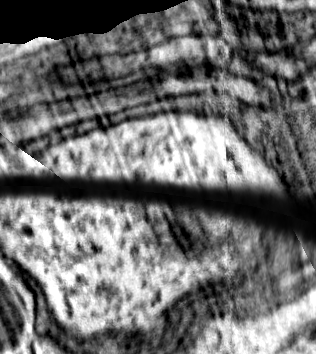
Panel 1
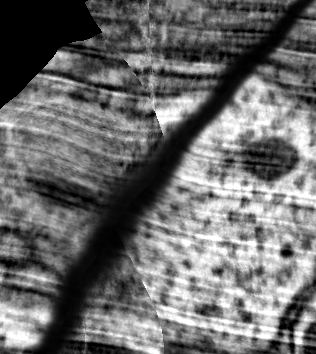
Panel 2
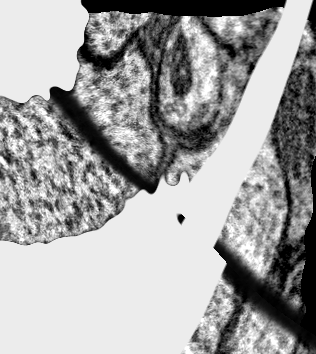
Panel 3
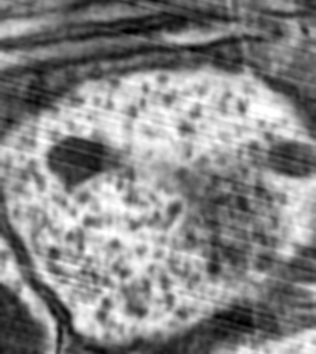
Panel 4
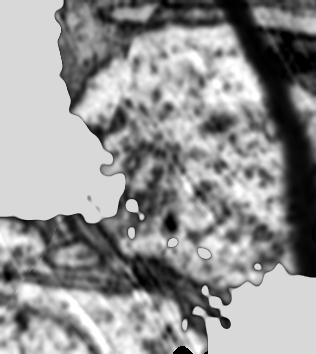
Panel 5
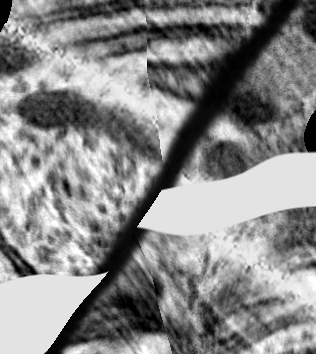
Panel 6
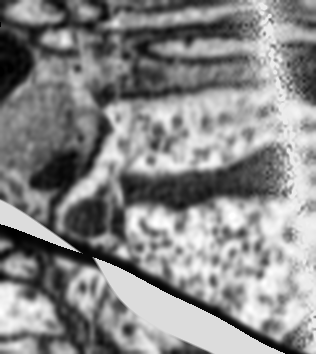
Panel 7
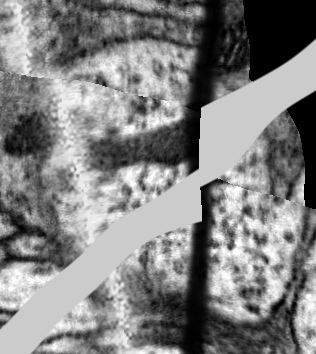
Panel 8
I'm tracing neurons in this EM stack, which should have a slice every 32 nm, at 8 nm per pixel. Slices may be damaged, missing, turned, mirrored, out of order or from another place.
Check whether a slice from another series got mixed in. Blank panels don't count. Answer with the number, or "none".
3

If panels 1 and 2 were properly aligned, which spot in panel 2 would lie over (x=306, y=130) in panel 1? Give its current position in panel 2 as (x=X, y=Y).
(x=72, y=126)

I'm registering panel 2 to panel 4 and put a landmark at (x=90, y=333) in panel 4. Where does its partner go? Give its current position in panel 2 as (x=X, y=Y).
(x=259, y=336)

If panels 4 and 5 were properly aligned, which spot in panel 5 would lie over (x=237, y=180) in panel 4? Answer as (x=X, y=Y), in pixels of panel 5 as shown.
(x=148, y=137)

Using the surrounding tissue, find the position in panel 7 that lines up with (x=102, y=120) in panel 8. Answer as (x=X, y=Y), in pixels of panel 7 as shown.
(x=125, y=146)

